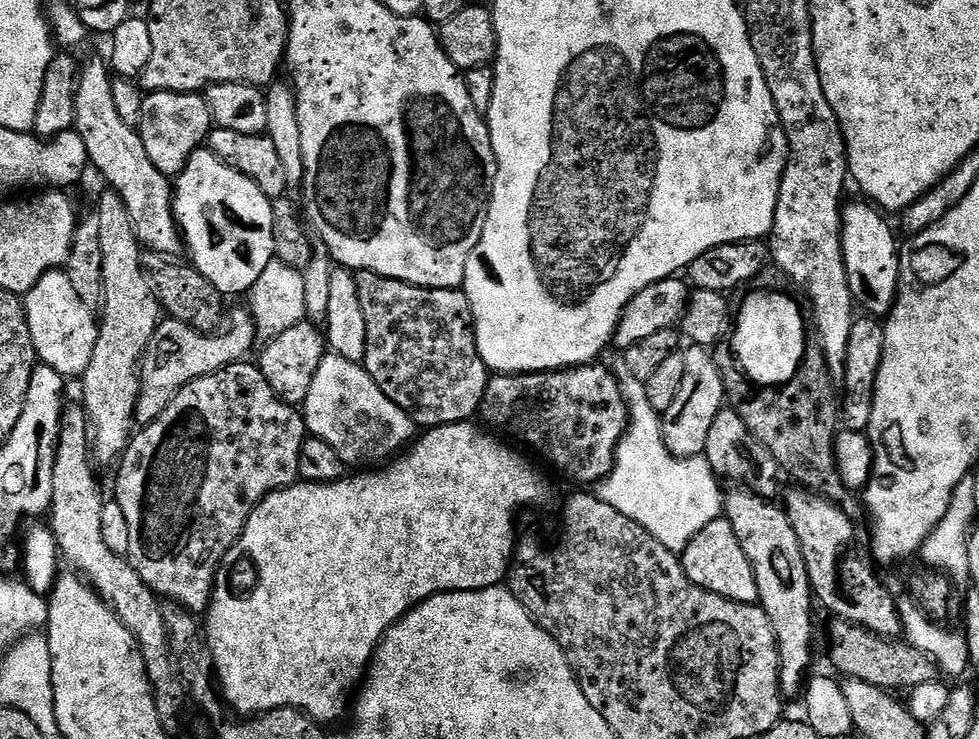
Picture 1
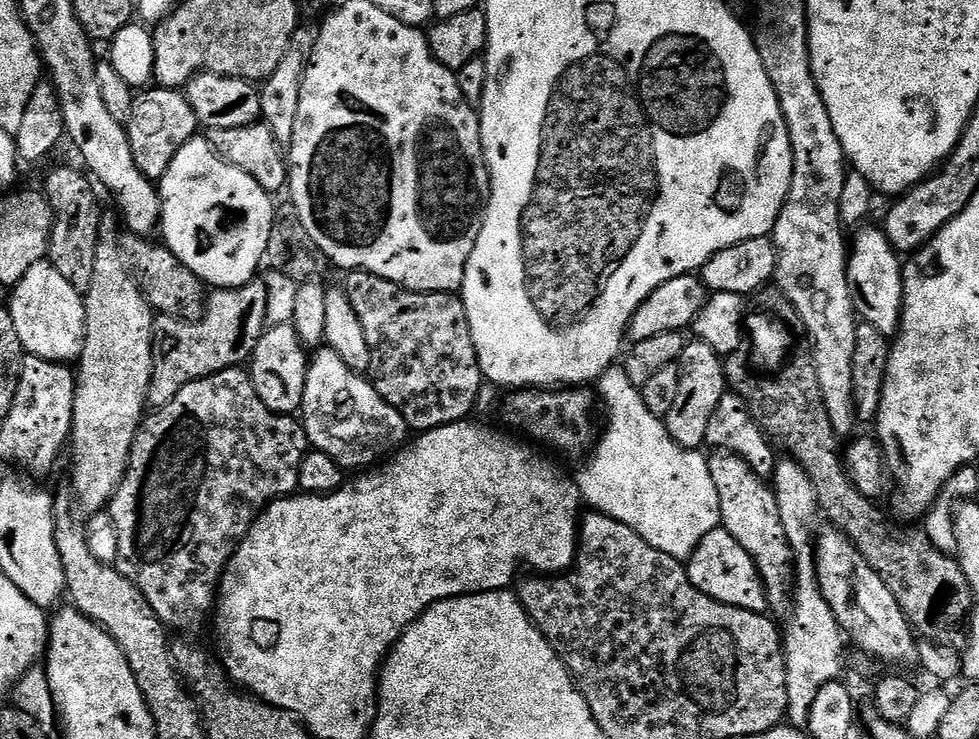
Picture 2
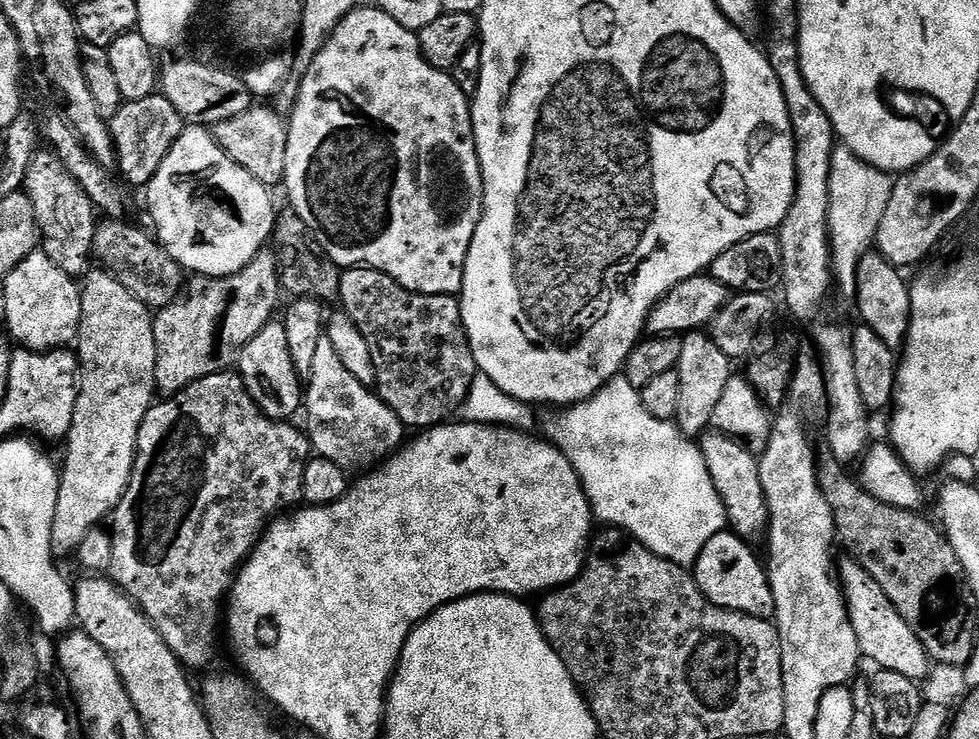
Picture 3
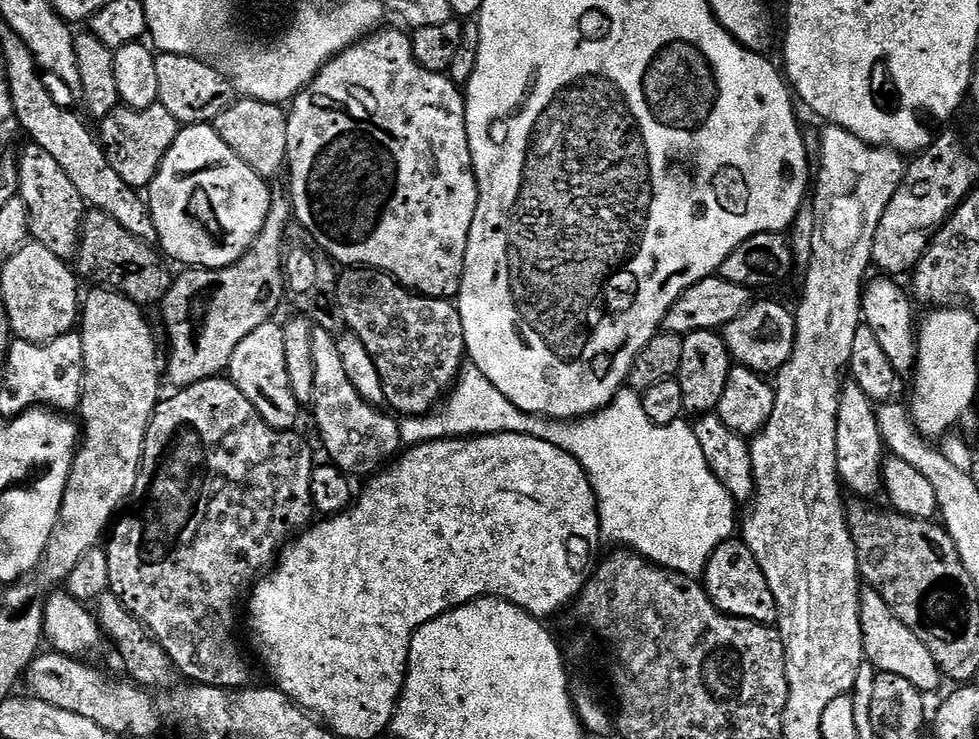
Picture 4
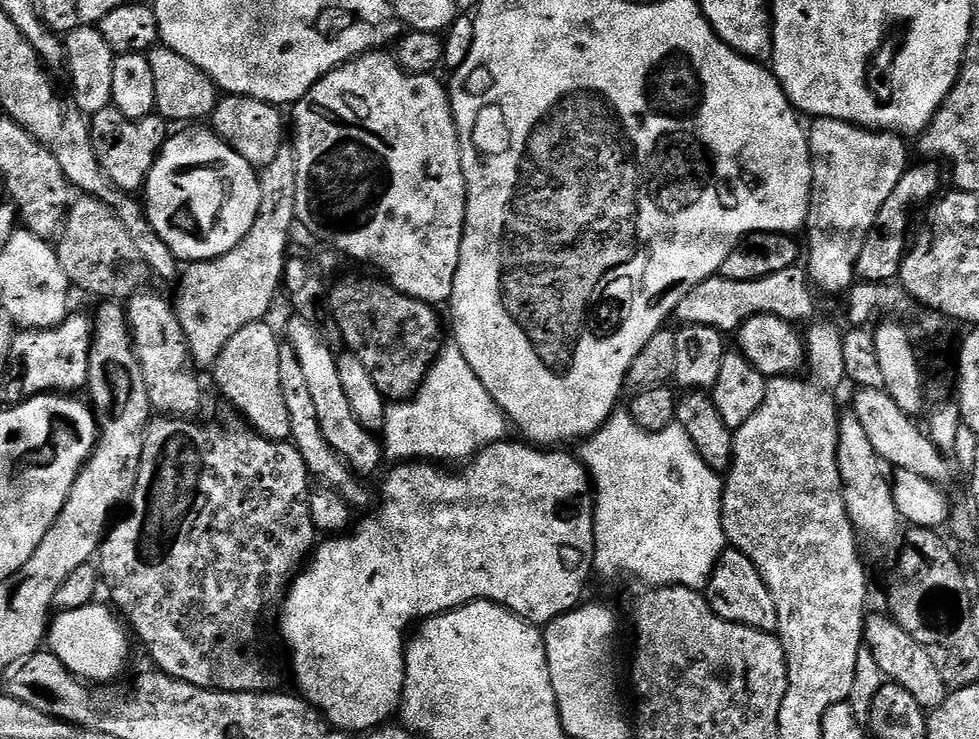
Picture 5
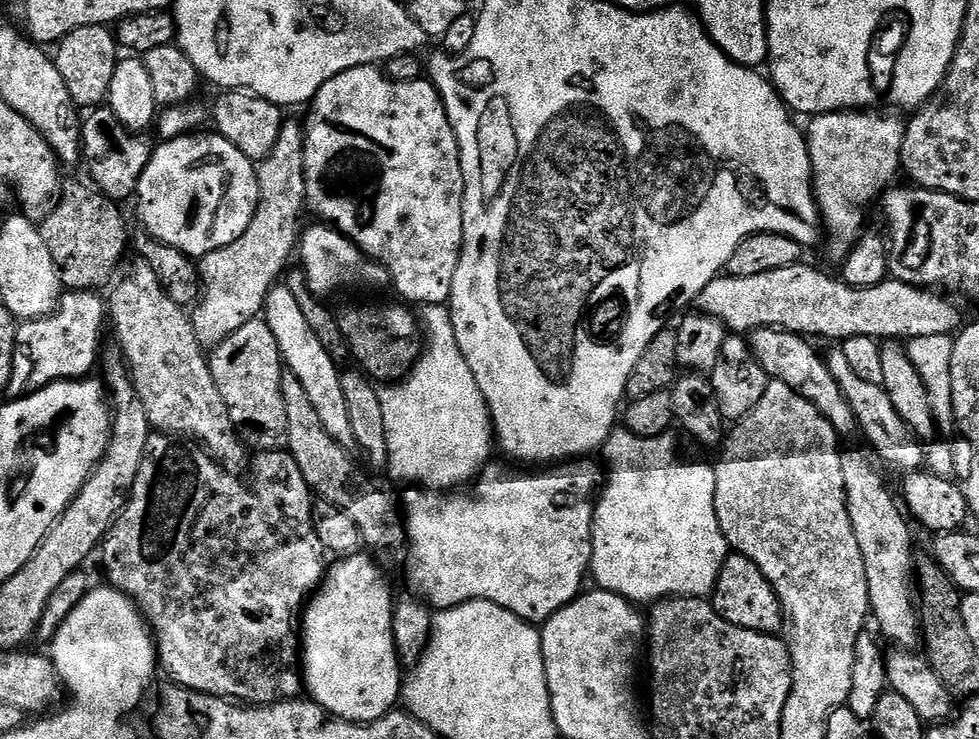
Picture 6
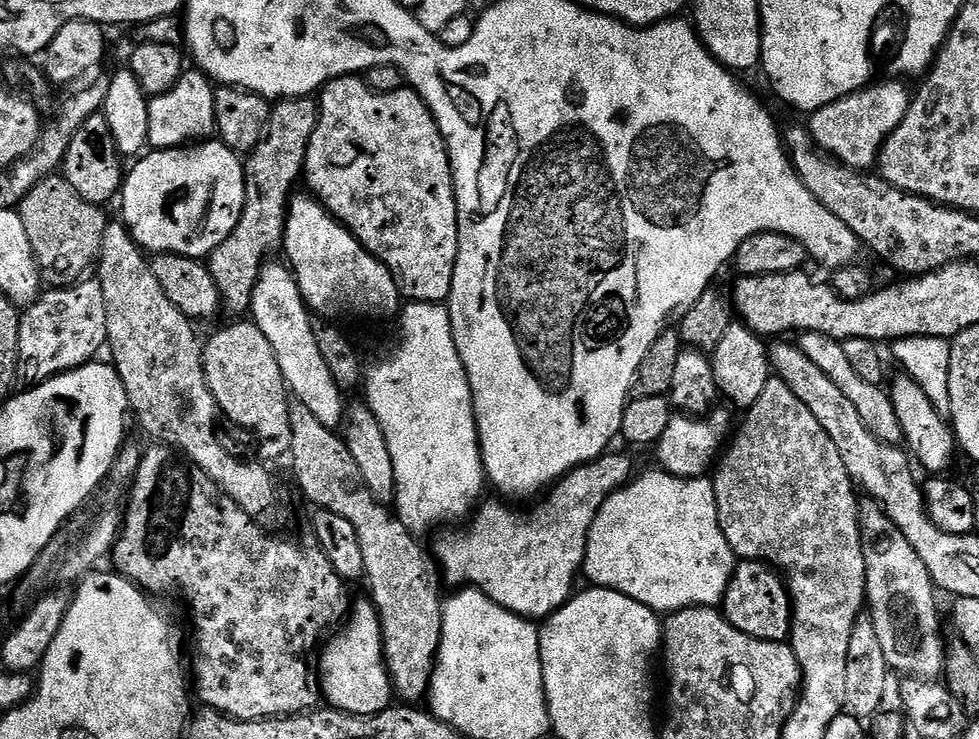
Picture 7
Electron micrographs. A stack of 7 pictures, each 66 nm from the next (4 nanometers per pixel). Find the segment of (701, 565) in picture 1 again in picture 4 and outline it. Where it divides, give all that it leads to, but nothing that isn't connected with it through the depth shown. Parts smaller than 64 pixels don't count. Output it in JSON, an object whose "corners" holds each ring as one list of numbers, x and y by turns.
{"corners":[[733,538,720,543,718,550,710,554,710,562,704,568,702,583,719,612,753,620,759,624,776,624,774,594,770,594,766,574,762,574,762,566,758,566,754,554,750,554,743,539]]}

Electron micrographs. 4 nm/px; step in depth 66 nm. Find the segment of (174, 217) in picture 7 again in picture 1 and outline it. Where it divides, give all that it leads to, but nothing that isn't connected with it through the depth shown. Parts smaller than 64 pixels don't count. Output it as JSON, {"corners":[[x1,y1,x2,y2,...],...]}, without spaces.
{"corners":[[201,150,188,159,179,176,175,177,172,213,176,215,176,224,180,227,187,255,192,255,192,267,198,269,225,297,251,293,276,254,272,200,267,194,250,182,250,178,221,162,215,154]]}

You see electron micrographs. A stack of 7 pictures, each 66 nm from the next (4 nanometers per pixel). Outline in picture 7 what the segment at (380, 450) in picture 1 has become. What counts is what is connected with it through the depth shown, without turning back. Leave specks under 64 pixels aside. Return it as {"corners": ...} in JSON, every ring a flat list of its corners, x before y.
{"corners":[[284,262,272,263,265,263,264,269,260,271,252,295,251,319,260,327,262,334,266,334,270,346,274,346,274,354,289,393,309,408,318,417,318,422,322,422,322,426,339,429,346,420,345,393,334,382,330,366,326,366,318,350,318,342,314,342,313,317,298,290,298,282,292,275,291,267]]}

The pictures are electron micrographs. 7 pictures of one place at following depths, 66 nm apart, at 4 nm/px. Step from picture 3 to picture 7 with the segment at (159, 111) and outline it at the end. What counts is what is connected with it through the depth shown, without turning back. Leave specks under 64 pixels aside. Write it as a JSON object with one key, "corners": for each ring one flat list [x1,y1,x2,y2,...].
{"corners":[[97,114,86,118,86,122,82,122,82,126,78,126,78,134,74,134,64,155,62,175,64,181,91,204,108,206,115,196,117,199,121,195,126,164,114,142,110,122,106,122,104,115]]}

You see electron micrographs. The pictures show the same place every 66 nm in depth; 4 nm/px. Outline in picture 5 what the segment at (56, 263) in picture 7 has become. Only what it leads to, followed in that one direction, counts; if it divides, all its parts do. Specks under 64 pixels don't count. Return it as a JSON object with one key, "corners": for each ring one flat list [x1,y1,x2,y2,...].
{"corners":[[80,194,73,199,54,247,69,285,92,296,124,302,141,291,147,285,144,283,150,280,148,264,138,246,134,246,134,238,126,234,126,226,122,226,116,211,93,196]]}

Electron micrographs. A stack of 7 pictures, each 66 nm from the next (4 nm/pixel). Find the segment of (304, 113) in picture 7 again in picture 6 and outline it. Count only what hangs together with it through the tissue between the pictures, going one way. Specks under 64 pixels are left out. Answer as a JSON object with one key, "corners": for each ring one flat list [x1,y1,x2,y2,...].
{"corners":[[292,118,285,119,282,130,278,134,278,144,265,160,259,161,256,169,258,178,258,206,254,210,254,218,250,226,230,246,222,246,213,252,207,252,199,257,198,271,200,274,201,293,198,303,191,309,190,319,194,334,198,338,201,348,211,350,218,347,234,330,242,330,246,322,257,319,263,313,264,303,268,301,268,291,277,287,280,275,288,264,288,259,293,259,298,248,298,227,300,211,305,211,304,203,304,129,301,121]]}

